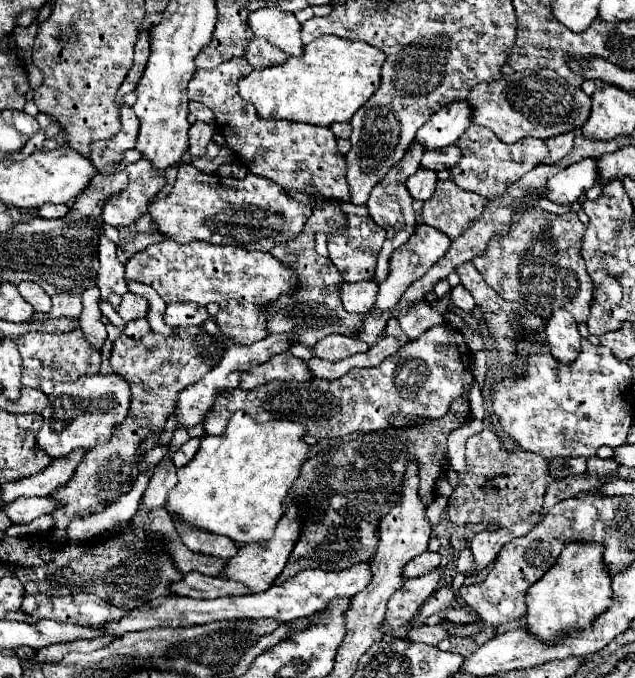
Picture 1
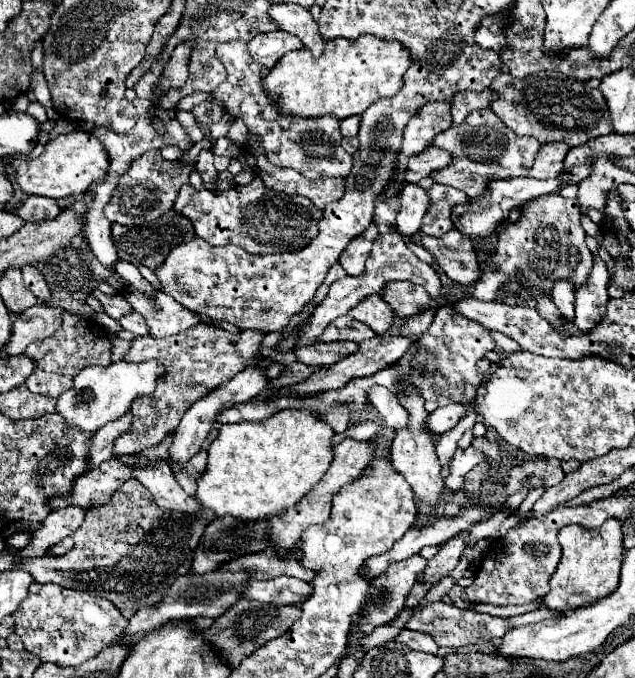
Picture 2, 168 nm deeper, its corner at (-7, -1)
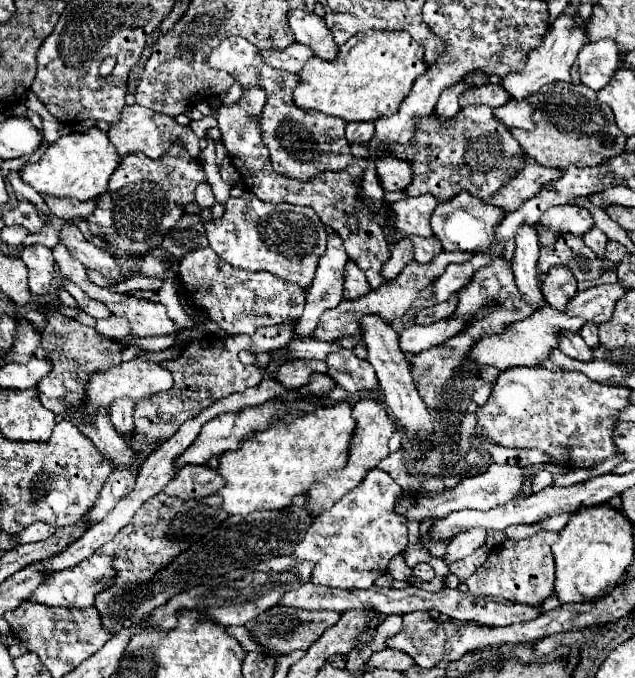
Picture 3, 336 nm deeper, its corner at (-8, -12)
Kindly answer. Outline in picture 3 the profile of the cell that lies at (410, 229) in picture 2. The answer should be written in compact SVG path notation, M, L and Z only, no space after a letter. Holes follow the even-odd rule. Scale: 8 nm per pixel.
M402 238L396 248L392 248L392 254L390 254L390 260L384 264L384 276L388 280L396 278L410 262L414 260L414 248L412 248L412 240L410 238Z

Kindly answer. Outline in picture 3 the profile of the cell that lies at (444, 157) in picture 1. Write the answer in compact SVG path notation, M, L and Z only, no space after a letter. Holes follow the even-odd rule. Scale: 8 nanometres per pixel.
M384 156L384 160L376 164L376 172L380 172L380 182L386 190L404 190L412 182L412 164L408 164L408 160Z

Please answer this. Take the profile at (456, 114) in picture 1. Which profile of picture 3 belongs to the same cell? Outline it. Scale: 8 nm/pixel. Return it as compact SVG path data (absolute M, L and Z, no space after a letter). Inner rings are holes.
M484 84L484 88L470 88L460 94L460 108L468 104L482 104L488 108L500 108L510 100L510 94L504 92L502 84Z

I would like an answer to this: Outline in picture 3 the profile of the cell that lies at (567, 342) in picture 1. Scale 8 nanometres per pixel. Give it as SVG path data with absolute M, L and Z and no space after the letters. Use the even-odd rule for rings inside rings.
M552 268L542 282L542 292L546 302L556 310L566 310L570 298L578 292L576 278L568 268Z

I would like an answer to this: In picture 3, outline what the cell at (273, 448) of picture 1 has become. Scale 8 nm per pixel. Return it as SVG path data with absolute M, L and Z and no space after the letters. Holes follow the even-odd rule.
M334 404L332 408L318 408L308 416L300 416L292 424L274 422L268 432L252 436L240 450L220 454L218 472L226 480L224 488L216 492L222 498L222 508L230 516L248 516L262 510L290 508L292 498L310 490L316 484L316 474L334 474L346 466L348 436L352 436L354 420L350 404Z

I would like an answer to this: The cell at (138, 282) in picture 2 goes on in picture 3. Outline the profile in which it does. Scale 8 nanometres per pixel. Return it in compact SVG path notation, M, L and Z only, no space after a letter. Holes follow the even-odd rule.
M64 226L60 232L60 240L62 240L62 244L66 244L70 254L76 256L76 260L80 260L86 268L96 270L102 276L112 278L112 280L124 280L124 274L120 272L122 268L118 266L114 256L96 248L92 242L88 242L78 228Z

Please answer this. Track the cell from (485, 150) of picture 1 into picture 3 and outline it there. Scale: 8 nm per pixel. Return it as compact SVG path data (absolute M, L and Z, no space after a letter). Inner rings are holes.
M468 106L456 116L456 120L436 128L432 116L420 120L418 132L414 132L410 144L398 144L392 148L392 156L410 160L414 164L414 182L408 186L408 196L432 194L438 202L448 202L458 196L462 190L472 192L480 198L494 196L502 184L508 184L516 176L516 168L510 168L512 158L524 156L520 144L510 136L510 130L494 118L490 108Z

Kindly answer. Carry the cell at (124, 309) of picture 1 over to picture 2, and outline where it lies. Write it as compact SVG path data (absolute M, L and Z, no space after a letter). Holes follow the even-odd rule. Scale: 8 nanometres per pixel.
M93 289L91 295L103 305L103 311L105 311L109 317L113 317L113 319L119 319L119 317L123 317L125 313L131 311L131 305L129 305L121 295L105 295L105 293L101 293L99 289Z

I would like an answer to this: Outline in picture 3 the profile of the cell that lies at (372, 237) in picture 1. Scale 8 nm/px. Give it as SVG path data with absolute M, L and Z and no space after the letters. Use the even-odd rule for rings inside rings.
M348 260L346 268L344 268L344 298L356 300L368 292L370 292L370 288L368 288L368 280L366 280L364 272L360 272L360 268L354 260Z

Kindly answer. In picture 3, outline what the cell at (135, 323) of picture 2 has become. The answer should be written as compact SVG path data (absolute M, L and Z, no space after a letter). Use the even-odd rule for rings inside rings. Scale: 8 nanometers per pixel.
M110 316L108 320L96 320L96 332L100 332L100 334L106 336L106 338L120 340L120 338L130 336L132 326L130 326L130 322L128 322L126 318Z

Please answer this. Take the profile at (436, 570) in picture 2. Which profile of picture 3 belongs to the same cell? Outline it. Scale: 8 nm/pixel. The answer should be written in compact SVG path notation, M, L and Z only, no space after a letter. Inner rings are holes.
M472 528L472 532L462 532L460 536L454 536L448 542L444 562L448 566L452 566L454 562L466 558L468 554L472 554L476 548L480 548L486 542L486 536L488 536L488 532L480 532L480 528Z

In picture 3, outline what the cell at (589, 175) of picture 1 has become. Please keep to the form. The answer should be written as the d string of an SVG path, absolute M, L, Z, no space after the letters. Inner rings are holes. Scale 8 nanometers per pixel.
M462 192L462 196L456 196L450 202L438 204L430 222L432 222L434 236L444 244L448 252L460 250L460 252L480 254L480 252L486 252L494 242L496 230L502 220L504 220L504 210L500 206L486 204L482 198L472 196L470 192Z

